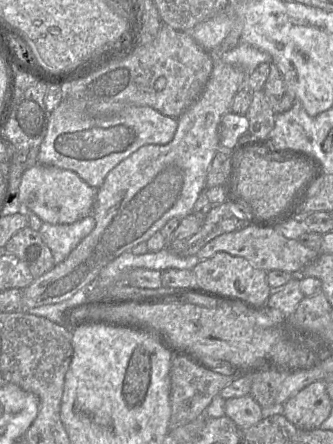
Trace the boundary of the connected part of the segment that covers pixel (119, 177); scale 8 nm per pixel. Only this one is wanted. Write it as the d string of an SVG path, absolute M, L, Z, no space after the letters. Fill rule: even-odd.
M210 53L210 56L213 61L211 75L200 97L177 118L178 125L173 139L164 145L147 144L140 147L107 174L103 184L96 190L92 208L92 216L95 219L93 230L62 262L35 278L22 290L22 311L20 312L70 299L79 290L94 282L102 268L110 261L130 251L139 243L146 242L168 220L172 218L181 220L192 213L200 193L206 189L207 173L219 150L218 126L221 118L231 110L234 96L246 86L247 82L247 77L240 68L223 62L216 53Z

